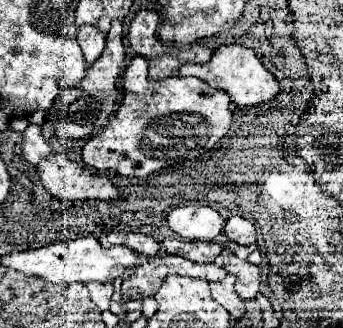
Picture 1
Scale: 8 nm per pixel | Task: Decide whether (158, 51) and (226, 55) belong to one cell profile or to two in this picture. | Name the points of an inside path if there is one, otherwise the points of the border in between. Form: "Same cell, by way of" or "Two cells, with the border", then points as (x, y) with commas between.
Two cells, with the border (176, 74), (180, 66), (184, 64), (203, 64), (208, 62), (212, 57), (213, 48)

